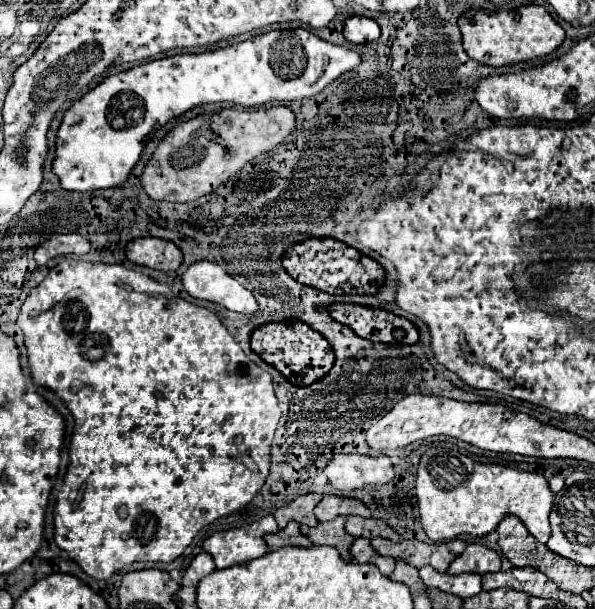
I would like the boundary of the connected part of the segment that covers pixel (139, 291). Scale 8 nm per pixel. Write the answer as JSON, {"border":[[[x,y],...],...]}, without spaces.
{"border":[[[64,259],[54,269],[50,269],[46,279],[36,289],[32,289],[18,315],[18,327],[24,335],[32,381],[54,391],[74,415],[70,465],[54,507],[54,541],[62,551],[68,553],[72,561],[84,569],[86,575],[94,579],[110,579],[116,571],[132,565],[134,561],[170,563],[184,553],[184,549],[204,525],[244,509],[262,489],[270,469],[272,437],[280,421],[280,407],[274,395],[272,377],[244,355],[240,345],[210,309],[176,299],[168,285],[122,265]]]}

